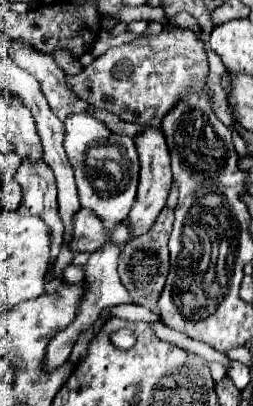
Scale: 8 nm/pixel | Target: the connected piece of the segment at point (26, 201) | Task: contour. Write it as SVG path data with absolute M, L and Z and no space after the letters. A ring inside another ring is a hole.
M26 160L16 172L16 182L22 186L23 200L17 212L42 218L52 234L52 270L60 250L60 234L64 226L58 216L56 180L52 168L44 160ZM56 228L56 232L52 230Z

